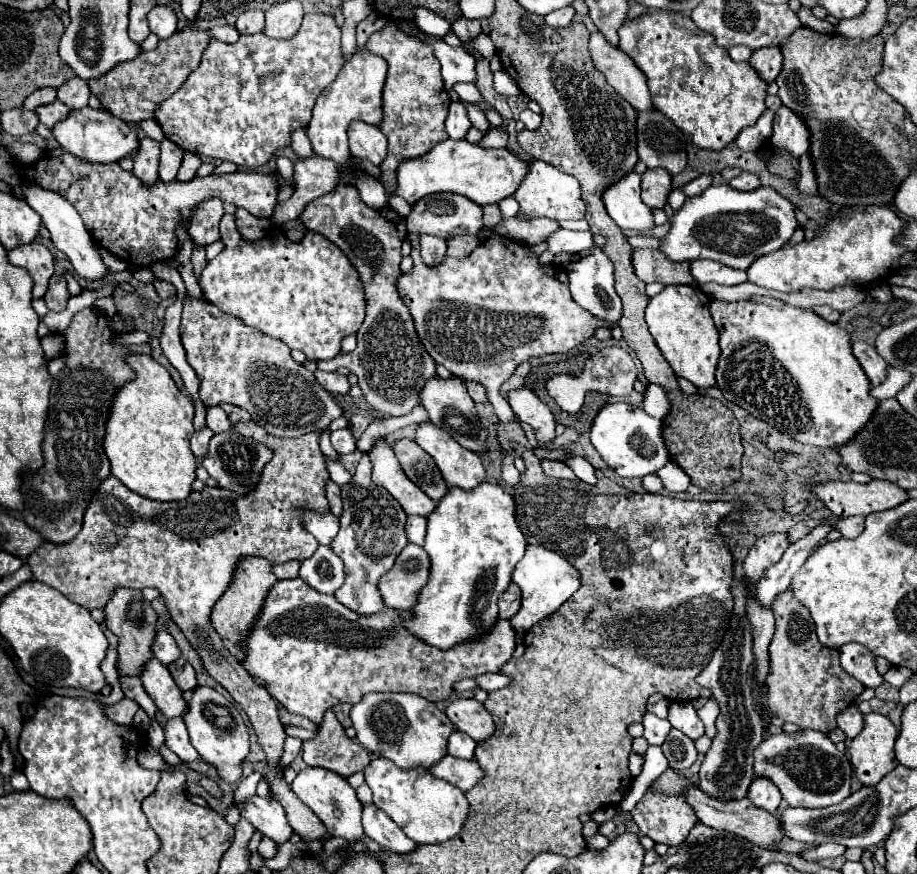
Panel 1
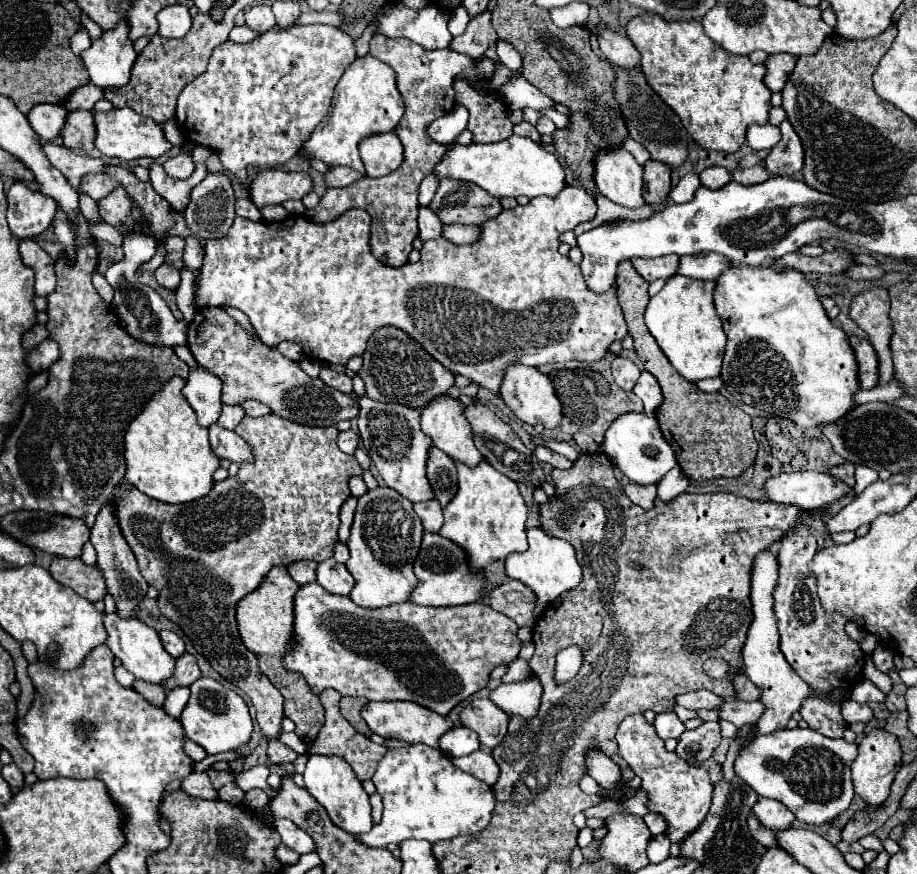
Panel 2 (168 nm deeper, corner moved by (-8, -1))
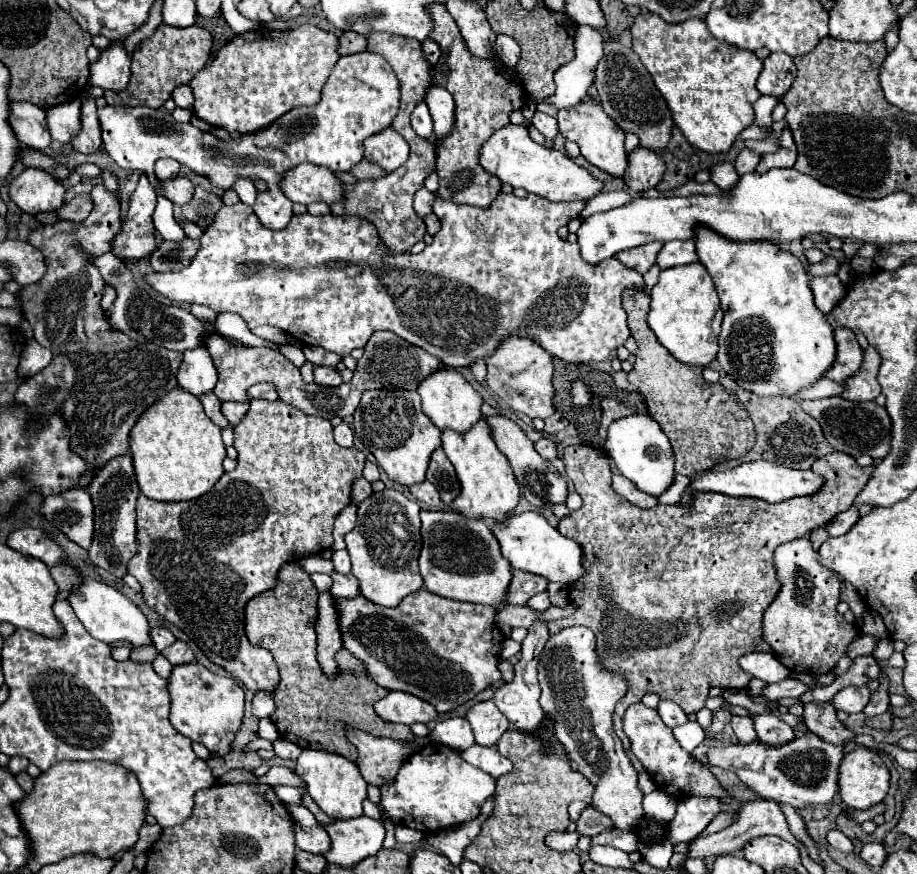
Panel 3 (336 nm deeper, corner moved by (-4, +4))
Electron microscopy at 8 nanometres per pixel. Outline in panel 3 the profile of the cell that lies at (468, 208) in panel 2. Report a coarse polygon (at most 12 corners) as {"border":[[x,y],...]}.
{"border":[[444,4],[428,38],[432,70],[456,102],[436,142],[438,196],[488,208],[502,182],[480,148],[524,108],[526,90],[468,50]]}

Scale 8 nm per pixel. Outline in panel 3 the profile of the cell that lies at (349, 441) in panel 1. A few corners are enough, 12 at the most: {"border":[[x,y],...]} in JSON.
{"border":[[346,422],[334,428],[334,440],[350,448],[352,430]]}

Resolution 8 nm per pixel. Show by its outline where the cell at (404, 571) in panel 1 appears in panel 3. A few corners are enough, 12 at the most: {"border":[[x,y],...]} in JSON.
{"border":[[422,510],[420,574],[502,606],[512,566],[480,518]]}

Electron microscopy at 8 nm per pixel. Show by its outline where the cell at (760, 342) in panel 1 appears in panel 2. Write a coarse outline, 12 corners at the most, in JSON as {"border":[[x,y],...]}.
{"border":[[730,267],[736,401],[802,429],[856,407],[856,355],[798,271]]}

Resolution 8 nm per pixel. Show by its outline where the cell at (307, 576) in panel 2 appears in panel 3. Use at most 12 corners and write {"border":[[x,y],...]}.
{"border":[[322,556],[302,558],[300,564],[314,572],[332,574],[332,560]]}

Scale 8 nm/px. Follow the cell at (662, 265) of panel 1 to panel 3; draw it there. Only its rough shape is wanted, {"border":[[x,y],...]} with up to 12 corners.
{"border":[[660,242],[616,252],[624,266],[644,274],[656,264]]}

